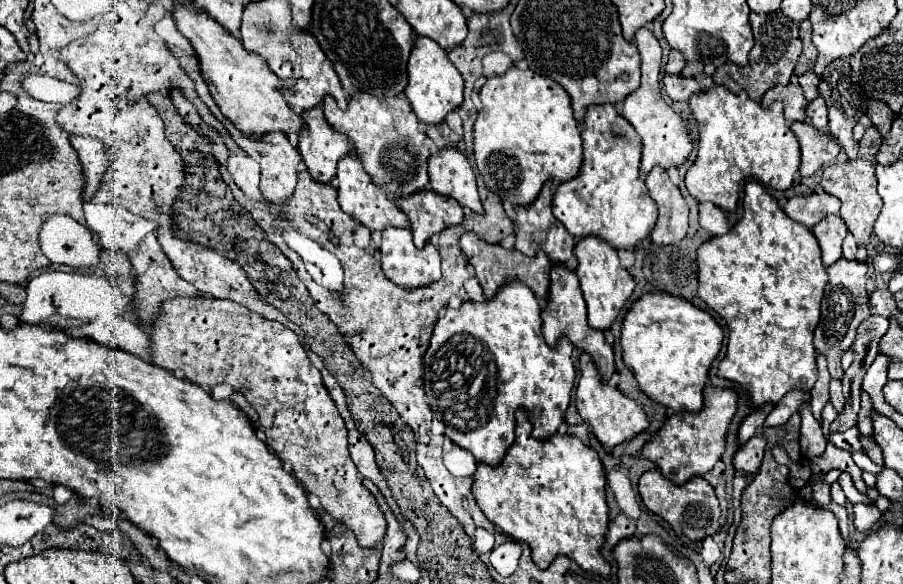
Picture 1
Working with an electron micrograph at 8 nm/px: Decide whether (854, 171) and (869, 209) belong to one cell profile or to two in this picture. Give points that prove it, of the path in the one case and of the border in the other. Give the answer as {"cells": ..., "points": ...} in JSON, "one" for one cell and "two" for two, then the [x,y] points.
{"cells":"one","points":[[864,191]]}

